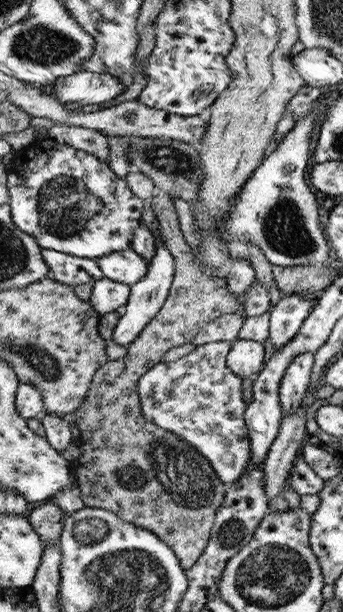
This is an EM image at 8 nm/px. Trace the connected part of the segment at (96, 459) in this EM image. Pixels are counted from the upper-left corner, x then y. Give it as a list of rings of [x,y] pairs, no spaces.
[[[155,187],[153,197],[146,206],[156,213],[162,238],[177,262],[177,271],[174,273],[170,293],[158,315],[146,325],[138,339],[128,345],[127,355],[120,360],[108,360],[95,372],[93,383],[90,385],[90,391],[87,392],[88,396],[83,401],[83,405],[77,411],[70,413],[67,418],[72,425],[77,426],[81,434],[78,441],[81,456],[75,460],[75,474],[77,486],[82,493],[82,500],[86,507],[106,509],[118,514],[123,521],[154,531],[167,545],[171,546],[182,568],[187,570],[194,567],[199,557],[206,551],[210,533],[213,531],[219,509],[222,507],[221,503],[224,503],[226,497],[223,493],[225,483],[221,483],[221,478],[211,467],[210,461],[190,443],[176,433],[171,433],[145,418],[142,413],[138,383],[146,371],[162,361],[161,357],[169,349],[192,341],[198,335],[200,328],[210,321],[222,315],[240,311],[241,299],[230,292],[226,278],[211,277],[195,267],[192,251],[186,242],[186,236],[182,233],[181,223],[178,221],[178,212],[175,209],[173,197]]]

